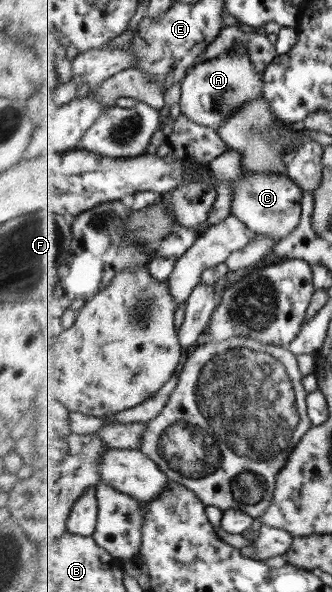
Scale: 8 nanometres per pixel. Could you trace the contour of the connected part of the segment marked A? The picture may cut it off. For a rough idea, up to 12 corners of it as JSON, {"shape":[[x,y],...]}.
{"shape":[[237,42],[182,80],[181,114],[218,129],[264,96],[264,71]]}

